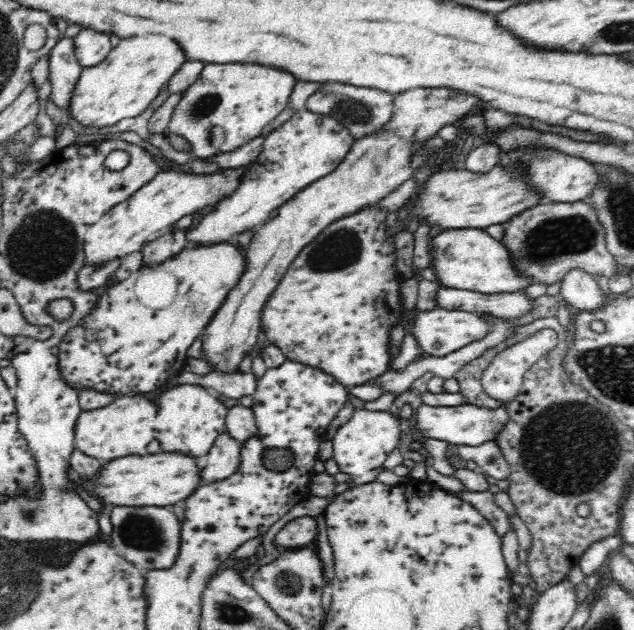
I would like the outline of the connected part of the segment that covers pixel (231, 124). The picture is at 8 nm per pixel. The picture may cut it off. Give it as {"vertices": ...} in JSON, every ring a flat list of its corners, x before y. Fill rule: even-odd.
{"vertices":[[204,63,197,80,181,92,180,100,173,108,166,134,183,137,187,143,183,150,193,154,195,159,213,161,219,153,233,152,261,136,267,124,287,106,295,81,293,74,277,70,275,67,261,66,259,63],[215,128,219,128,219,132,223,132,225,136,225,141,217,142,217,146,213,146,211,142,211,134]]}

